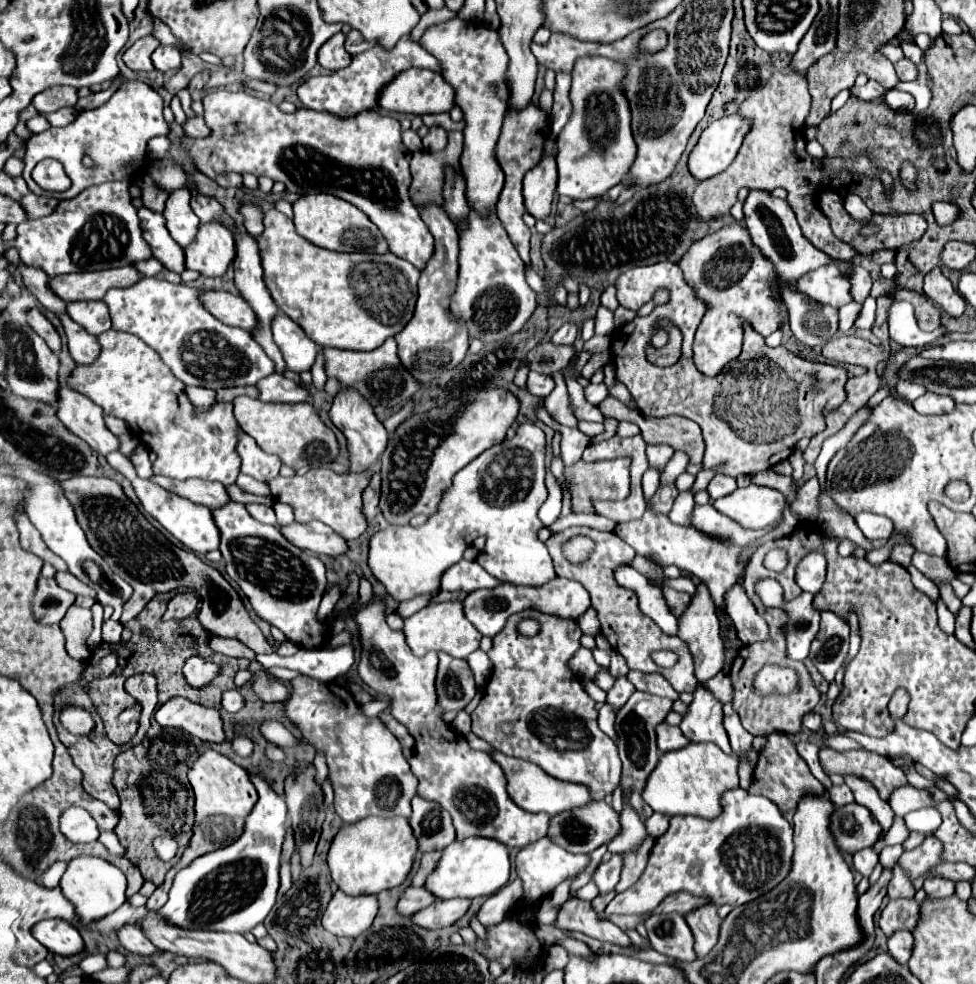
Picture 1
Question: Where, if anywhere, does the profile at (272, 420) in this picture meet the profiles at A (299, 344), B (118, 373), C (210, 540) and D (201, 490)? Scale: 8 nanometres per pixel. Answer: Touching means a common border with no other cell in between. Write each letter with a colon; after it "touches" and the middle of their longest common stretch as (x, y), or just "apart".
A: apart
B: touches (235, 417)
C: apart
D: apart

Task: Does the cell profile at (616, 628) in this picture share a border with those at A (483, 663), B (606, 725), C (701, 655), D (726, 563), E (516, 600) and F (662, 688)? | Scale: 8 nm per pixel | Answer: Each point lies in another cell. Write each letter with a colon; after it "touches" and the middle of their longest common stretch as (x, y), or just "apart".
A: apart
B: apart
C: touches (691, 656)
D: touches (625, 542)
E: touches (580, 583)
F: touches (661, 674)

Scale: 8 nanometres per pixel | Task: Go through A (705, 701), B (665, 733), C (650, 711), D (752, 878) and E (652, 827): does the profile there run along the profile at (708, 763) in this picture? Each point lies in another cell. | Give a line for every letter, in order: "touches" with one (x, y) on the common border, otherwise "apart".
A: touches (713, 744)
B: touches (676, 748)
C: touches (644, 786)
D: touches (719, 804)
E: touches (664, 813)

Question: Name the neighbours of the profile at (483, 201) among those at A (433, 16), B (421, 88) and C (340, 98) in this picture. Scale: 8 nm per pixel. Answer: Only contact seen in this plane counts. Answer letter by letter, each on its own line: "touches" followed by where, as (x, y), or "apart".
A: touches (436, 24)
B: touches (450, 85)
C: touches (432, 55)

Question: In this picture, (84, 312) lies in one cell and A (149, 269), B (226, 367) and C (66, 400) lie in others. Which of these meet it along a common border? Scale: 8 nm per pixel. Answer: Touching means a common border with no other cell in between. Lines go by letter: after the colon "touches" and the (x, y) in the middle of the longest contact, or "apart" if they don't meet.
A: apart
B: touches (108, 312)
C: apart

